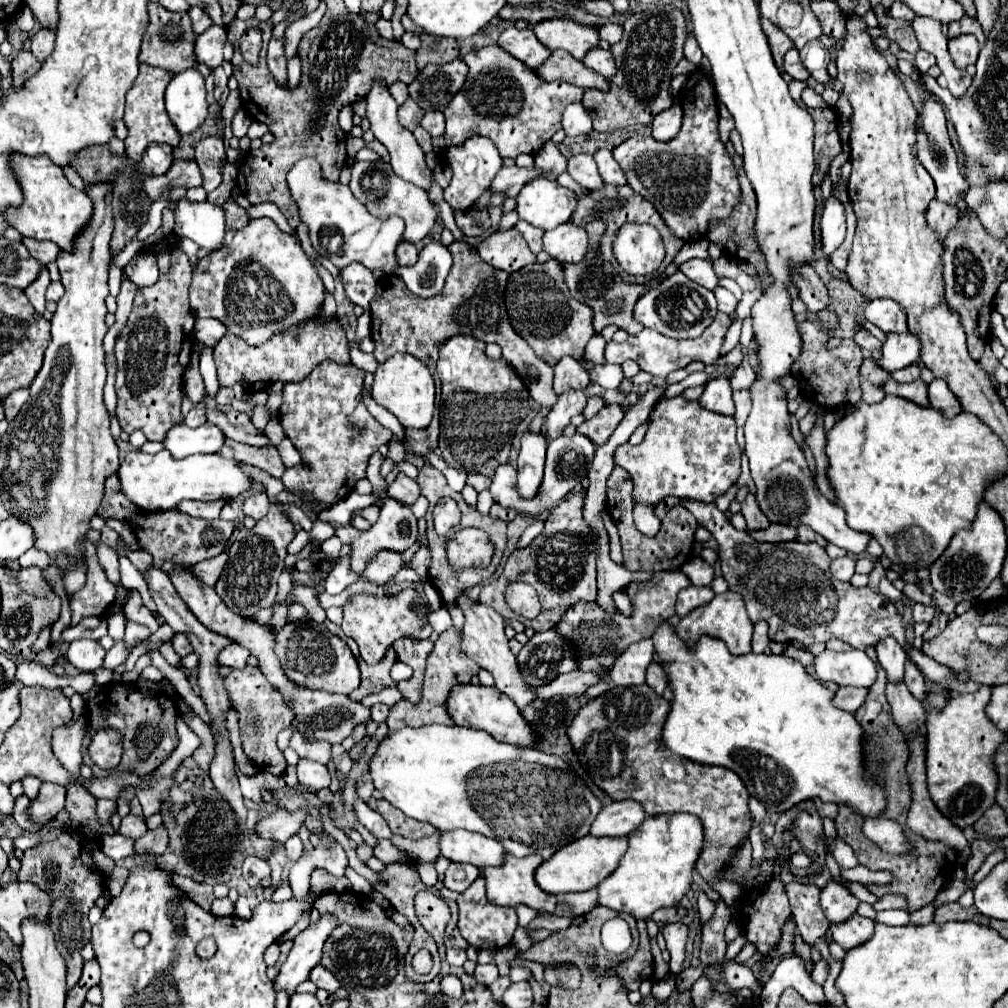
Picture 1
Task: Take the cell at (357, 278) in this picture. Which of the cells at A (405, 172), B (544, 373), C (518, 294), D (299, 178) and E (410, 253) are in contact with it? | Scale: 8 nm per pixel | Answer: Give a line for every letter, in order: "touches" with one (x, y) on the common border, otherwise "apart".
A: apart
B: touches (372, 299)
C: apart
D: touches (358, 263)
E: apart

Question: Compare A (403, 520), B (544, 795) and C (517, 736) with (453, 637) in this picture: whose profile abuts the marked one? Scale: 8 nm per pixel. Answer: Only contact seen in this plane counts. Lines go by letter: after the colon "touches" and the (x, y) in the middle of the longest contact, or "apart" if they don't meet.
A: apart
B: touches (422, 726)
C: touches (447, 699)

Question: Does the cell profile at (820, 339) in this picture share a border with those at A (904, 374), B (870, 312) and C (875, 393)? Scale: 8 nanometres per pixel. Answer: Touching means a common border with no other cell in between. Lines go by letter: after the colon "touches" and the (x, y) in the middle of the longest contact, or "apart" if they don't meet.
A: apart
B: apart
C: touches (859, 379)

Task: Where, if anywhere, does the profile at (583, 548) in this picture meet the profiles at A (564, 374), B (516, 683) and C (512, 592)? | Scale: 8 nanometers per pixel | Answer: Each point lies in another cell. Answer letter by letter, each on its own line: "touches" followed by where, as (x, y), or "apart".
A: apart
B: touches (493, 608)
C: touches (537, 596)

